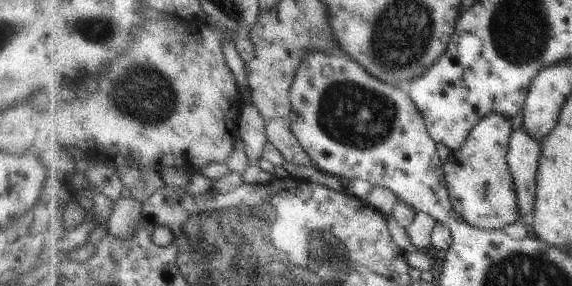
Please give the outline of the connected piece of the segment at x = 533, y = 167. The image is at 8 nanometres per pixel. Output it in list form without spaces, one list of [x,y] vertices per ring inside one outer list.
[[[517,128],[508,151],[508,168],[515,181],[520,212],[524,215],[535,210],[536,172],[539,168],[542,143],[524,128]]]

